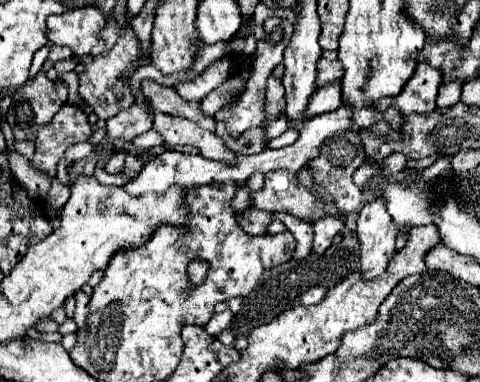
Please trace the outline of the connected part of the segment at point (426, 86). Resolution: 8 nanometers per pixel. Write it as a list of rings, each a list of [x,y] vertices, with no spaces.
[[[419,63],[411,79],[405,83],[403,91],[395,97],[383,97],[373,103],[375,111],[385,111],[387,107],[395,107],[403,115],[409,113],[431,113],[435,109],[437,89],[441,85],[441,71]]]

